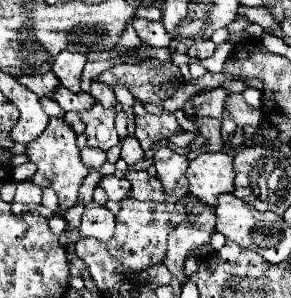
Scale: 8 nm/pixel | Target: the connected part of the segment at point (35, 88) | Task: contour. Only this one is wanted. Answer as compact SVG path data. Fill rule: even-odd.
M48 72L48 74L36 74L36 76L24 74L24 76L18 78L18 82L24 84L26 88L30 88L38 96L50 96L54 92L54 88L58 86L58 78L52 72Z

